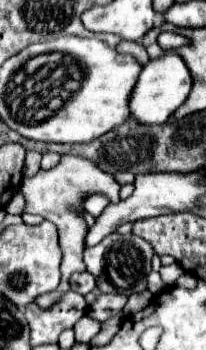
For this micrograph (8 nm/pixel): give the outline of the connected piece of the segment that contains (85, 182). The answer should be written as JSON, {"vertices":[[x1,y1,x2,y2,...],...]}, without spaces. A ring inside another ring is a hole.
{"vertices":[[62,154,60,156,60,162,58,166,50,168,50,170,42,170,38,172,36,176,32,178,24,178,22,180,22,196,26,200,26,206,24,206,24,212,30,212,30,214,40,214,42,218,50,220,56,224,58,232,60,232,60,246,62,246,62,280,60,280,60,286,52,292,46,292,42,296,36,298,36,304,40,304,42,308,48,308,52,302,56,302,56,298,60,298,60,294,68,292,70,290,70,284,68,284,68,278,74,274,74,272,84,272,86,270,83,261,84,252,84,234,86,234,86,224,84,220,72,212,72,206,80,206,80,202,90,194,90,192,102,192,102,194,108,194,108,198,112,202,120,202,120,184,114,180,112,174,100,170,96,166,96,162,90,162,88,158,82,158,82,156,74,156,74,154]]}

